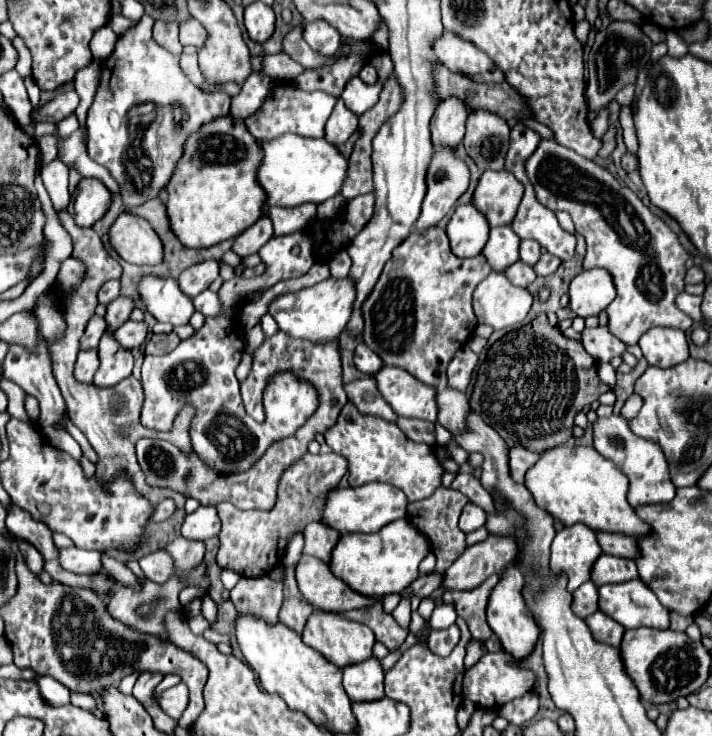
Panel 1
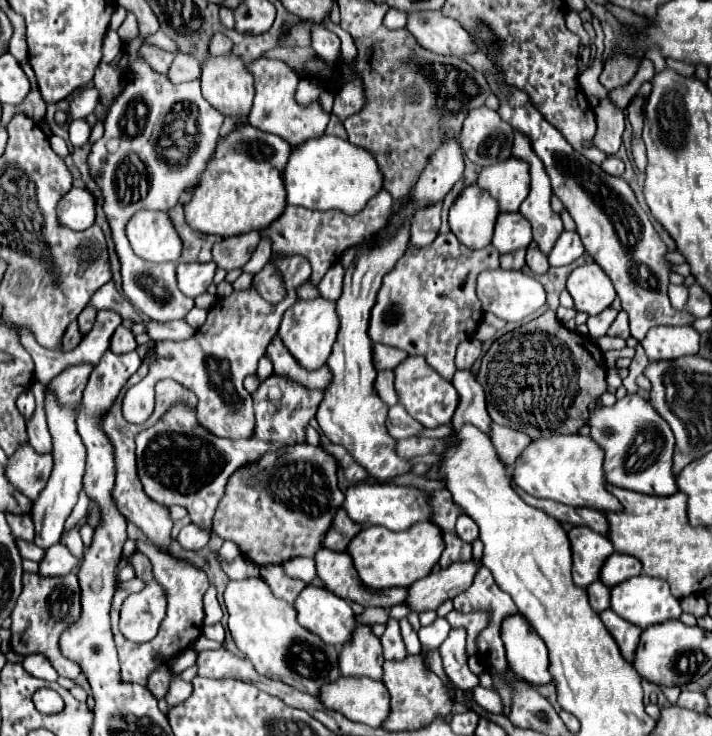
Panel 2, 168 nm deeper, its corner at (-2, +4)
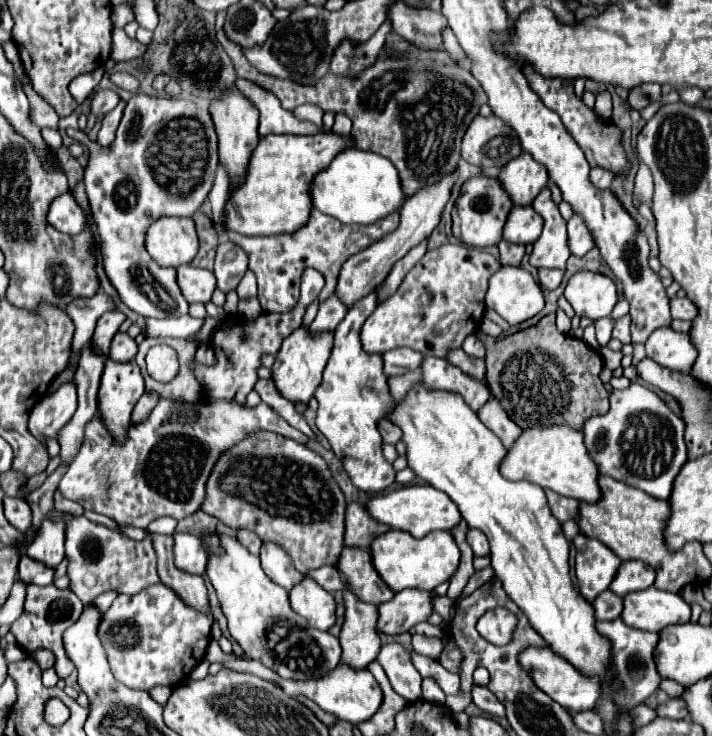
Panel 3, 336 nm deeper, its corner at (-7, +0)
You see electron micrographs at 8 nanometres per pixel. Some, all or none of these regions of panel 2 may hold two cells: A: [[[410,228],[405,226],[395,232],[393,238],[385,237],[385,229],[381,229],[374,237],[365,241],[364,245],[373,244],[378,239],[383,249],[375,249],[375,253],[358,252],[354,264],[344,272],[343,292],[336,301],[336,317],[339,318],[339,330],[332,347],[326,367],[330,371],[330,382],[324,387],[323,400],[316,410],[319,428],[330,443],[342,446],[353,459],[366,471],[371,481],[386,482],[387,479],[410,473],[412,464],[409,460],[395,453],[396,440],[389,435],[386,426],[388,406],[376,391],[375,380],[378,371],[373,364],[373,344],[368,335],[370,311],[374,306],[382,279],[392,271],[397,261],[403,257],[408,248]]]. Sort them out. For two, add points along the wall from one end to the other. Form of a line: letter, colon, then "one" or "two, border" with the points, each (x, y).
A: one

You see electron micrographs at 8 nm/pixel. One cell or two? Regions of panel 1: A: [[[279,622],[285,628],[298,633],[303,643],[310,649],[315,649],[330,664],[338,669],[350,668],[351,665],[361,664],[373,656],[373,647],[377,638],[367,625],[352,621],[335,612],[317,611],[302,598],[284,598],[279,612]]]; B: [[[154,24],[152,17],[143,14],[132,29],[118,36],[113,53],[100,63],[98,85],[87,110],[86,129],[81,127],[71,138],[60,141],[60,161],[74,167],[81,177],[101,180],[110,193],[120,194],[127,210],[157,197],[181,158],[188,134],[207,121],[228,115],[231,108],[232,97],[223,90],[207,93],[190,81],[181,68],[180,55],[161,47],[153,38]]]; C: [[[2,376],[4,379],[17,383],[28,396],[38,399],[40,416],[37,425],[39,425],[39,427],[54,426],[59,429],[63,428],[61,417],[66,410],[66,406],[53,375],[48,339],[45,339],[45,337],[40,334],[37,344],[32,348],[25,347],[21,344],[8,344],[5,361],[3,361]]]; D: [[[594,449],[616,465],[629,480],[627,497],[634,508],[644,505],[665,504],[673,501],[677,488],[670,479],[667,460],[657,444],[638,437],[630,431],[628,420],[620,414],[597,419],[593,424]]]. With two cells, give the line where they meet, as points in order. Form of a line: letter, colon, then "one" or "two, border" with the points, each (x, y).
A: two, border (313, 611), (306, 620), (300, 636)
B: two, border (85, 129), (86, 153), (104, 167), (116, 180), (120, 193)
C: one
D: one

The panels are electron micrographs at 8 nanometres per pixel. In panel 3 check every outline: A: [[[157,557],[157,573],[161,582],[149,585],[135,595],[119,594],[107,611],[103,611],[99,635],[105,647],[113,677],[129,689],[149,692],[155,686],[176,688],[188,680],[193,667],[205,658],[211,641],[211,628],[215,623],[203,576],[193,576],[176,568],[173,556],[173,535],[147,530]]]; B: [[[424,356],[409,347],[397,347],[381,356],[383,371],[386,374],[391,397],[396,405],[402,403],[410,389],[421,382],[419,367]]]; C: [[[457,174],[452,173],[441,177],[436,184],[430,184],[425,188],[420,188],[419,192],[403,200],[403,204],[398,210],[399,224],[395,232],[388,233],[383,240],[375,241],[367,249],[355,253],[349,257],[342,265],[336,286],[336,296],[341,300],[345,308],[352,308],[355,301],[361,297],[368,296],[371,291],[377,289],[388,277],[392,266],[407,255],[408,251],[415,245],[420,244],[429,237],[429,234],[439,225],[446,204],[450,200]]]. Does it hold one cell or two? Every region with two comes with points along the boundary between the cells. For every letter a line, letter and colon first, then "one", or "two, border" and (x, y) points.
A: two, border (161, 582), (170, 587), (191, 607), (199, 611), (209, 611)
B: two, border (418, 369), (415, 368), (403, 374), (387, 378)
C: one

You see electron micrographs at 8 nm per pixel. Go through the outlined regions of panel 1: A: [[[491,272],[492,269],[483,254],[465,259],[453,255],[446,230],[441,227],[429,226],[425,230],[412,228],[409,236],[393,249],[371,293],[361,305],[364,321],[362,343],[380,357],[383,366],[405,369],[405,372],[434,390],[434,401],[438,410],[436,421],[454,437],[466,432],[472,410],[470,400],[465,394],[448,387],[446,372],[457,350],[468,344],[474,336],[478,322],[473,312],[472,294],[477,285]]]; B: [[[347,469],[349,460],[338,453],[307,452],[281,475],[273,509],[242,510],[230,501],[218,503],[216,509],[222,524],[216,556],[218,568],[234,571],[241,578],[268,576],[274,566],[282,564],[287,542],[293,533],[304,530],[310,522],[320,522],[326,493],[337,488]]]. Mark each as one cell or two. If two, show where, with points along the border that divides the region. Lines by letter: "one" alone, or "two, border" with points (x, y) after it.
A: one
B: one

